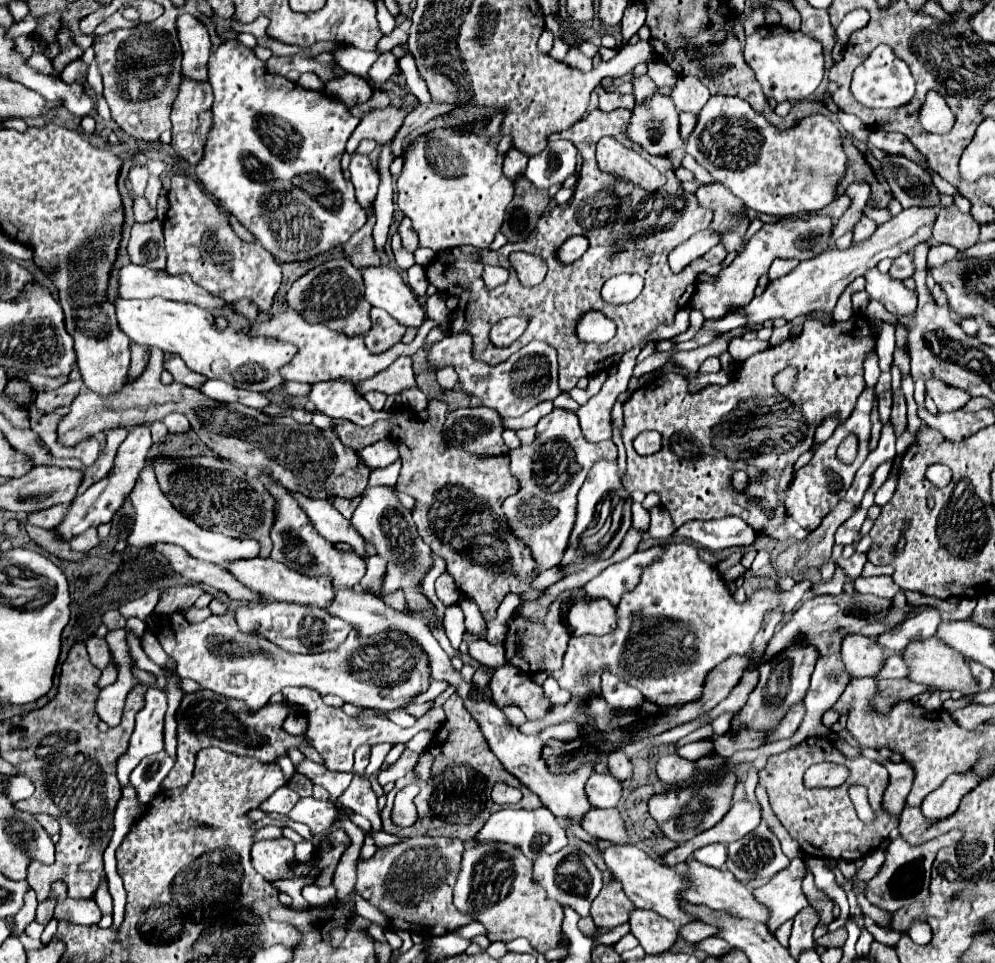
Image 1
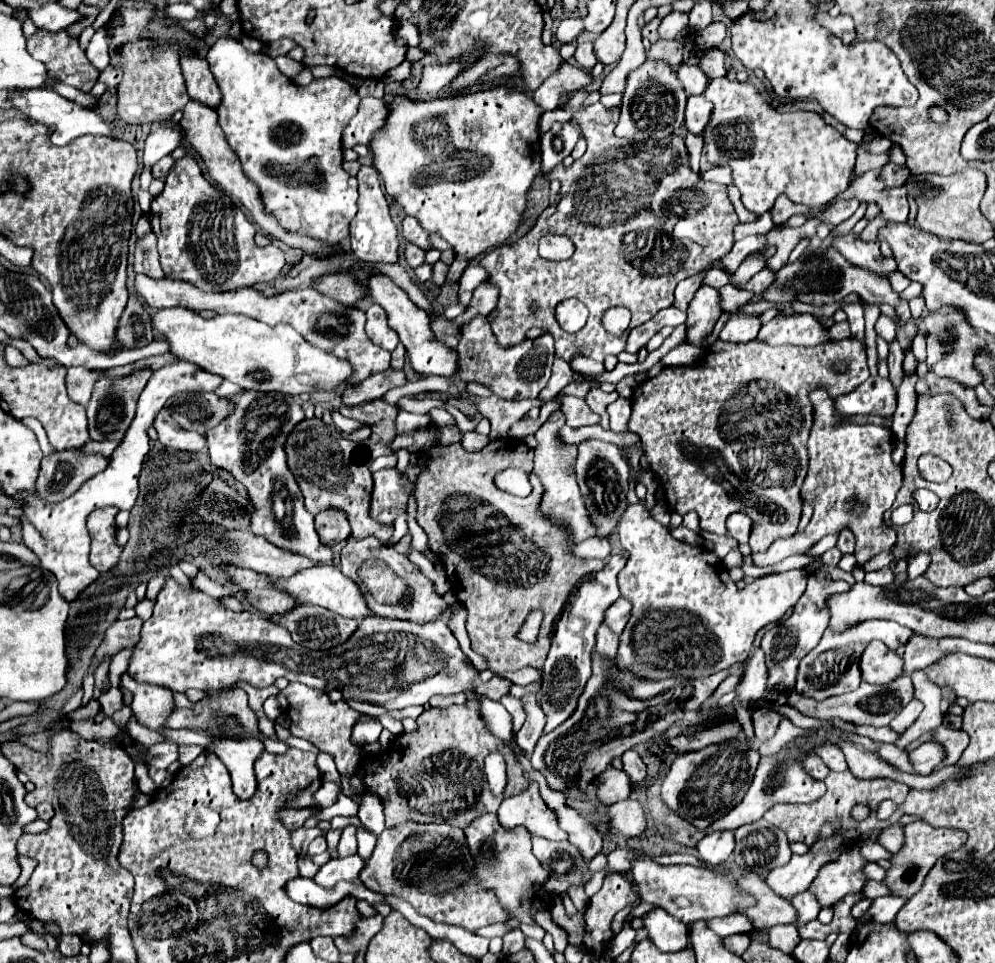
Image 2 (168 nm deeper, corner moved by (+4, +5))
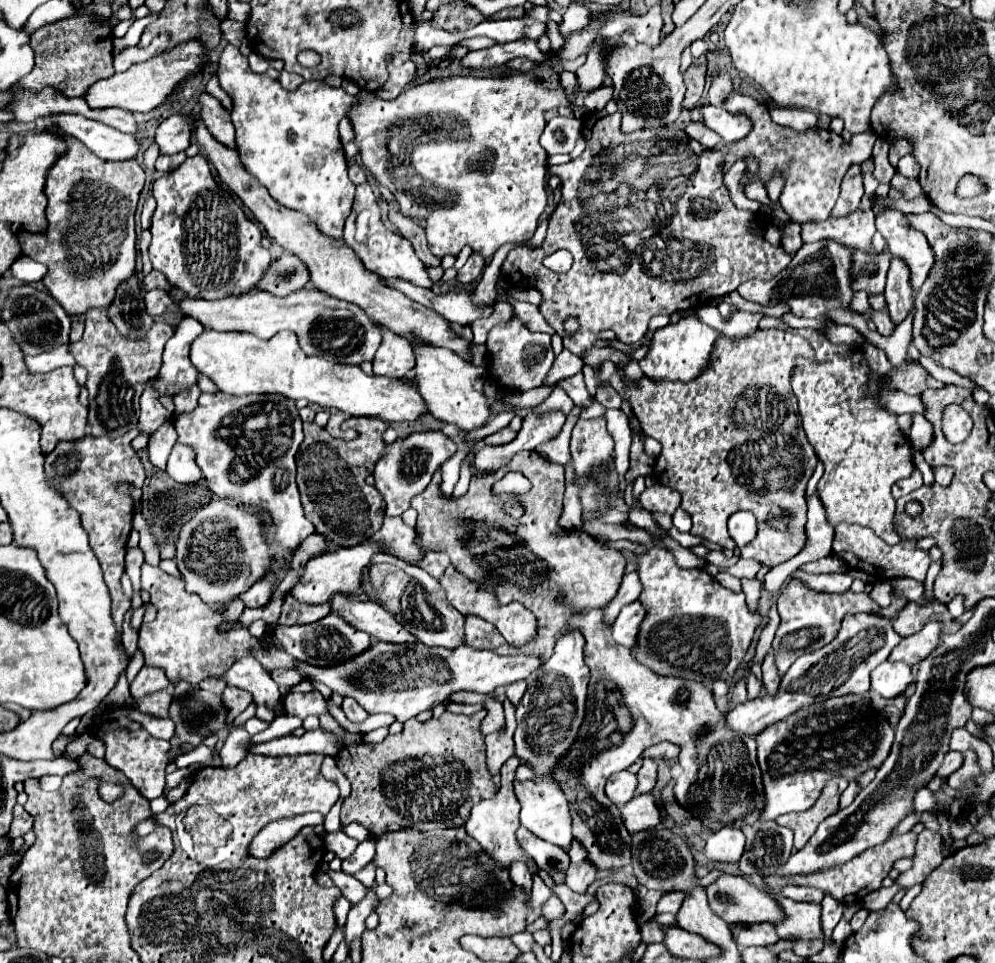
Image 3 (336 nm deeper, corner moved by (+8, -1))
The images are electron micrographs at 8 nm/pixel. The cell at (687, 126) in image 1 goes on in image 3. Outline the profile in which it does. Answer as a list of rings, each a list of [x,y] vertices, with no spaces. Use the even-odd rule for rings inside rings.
[[[705,105],[701,109],[701,113],[703,113],[703,123],[711,131],[719,133],[725,143],[739,141],[739,139],[747,137],[747,133],[751,131],[751,119],[747,115],[727,113],[725,109],[713,107],[713,105]]]

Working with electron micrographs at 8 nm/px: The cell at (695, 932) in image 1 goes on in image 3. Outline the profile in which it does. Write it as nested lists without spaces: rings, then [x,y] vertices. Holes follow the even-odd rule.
[[[757,923],[757,925],[739,925],[733,929],[733,939],[739,947],[749,945],[775,945],[779,935],[775,933],[773,923]]]

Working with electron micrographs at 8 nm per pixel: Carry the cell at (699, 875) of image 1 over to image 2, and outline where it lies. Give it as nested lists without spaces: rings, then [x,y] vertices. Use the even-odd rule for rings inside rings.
[[[745,875],[743,879],[737,879],[737,883],[739,887],[743,887],[743,891],[755,897],[755,907],[747,907],[747,911],[737,911],[741,915],[747,915],[753,927],[769,929],[779,923],[795,923],[797,913],[791,901],[777,897],[759,875]]]

